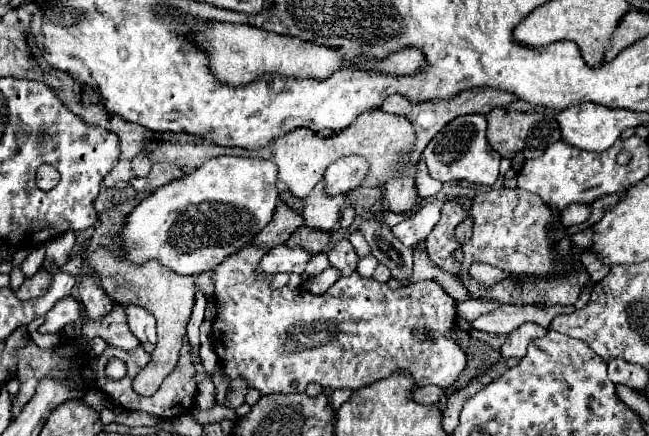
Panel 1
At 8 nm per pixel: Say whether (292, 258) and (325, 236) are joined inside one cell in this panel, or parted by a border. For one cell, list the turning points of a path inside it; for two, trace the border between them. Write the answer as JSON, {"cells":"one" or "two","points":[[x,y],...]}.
{"cells":"two","points":[[286,244],[289,247],[294,248],[307,248],[307,251],[311,251],[311,253],[314,254]]}

